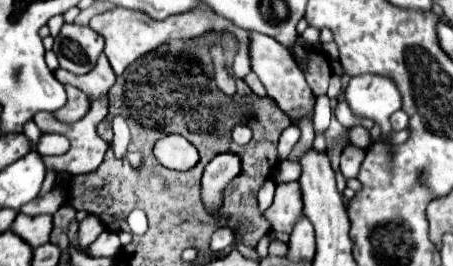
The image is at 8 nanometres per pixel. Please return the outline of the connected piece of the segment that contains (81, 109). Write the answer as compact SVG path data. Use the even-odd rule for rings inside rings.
M64 85L67 93L67 102L55 116L63 122L75 122L81 119L89 110L89 99L81 90L71 85Z

